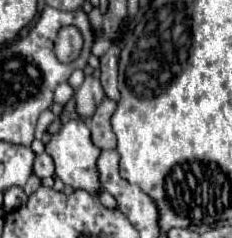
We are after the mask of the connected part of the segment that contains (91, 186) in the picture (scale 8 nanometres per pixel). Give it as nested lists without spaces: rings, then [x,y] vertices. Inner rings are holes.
[[[71,119],[67,121],[59,135],[51,137],[49,145],[45,145],[45,151],[53,157],[55,161],[55,175],[65,183],[71,185],[73,189],[83,189],[91,195],[99,195],[101,185],[99,185],[99,171],[97,171],[97,159],[99,159],[99,149],[91,143],[91,135],[89,135],[89,127],[79,121],[79,119]]]

